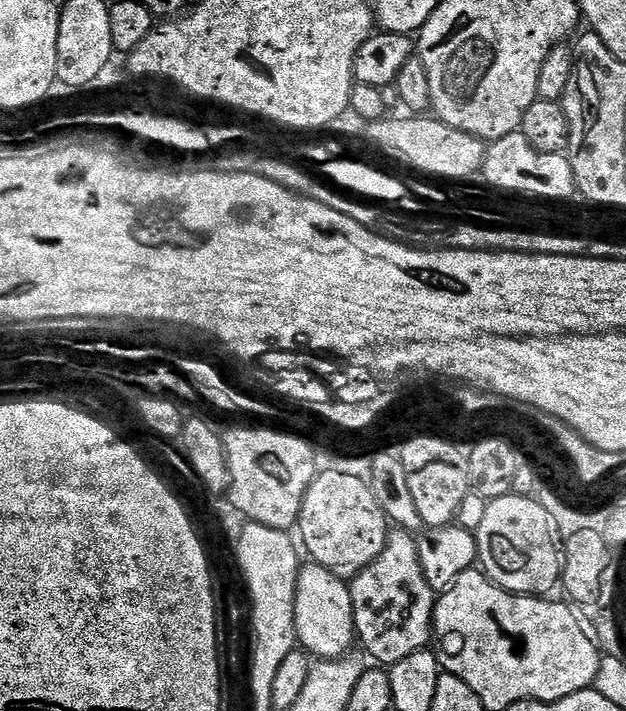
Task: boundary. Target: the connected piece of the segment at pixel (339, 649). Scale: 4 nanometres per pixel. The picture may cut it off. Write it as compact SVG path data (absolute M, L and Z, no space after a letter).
M308 562L301 567L296 587L296 601L294 602L294 626L299 647L320 660L338 660L349 655L348 652L357 643L356 626L354 624L354 606L350 602L348 584L342 578L335 576L315 562Z

